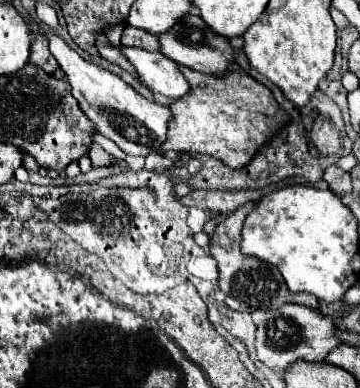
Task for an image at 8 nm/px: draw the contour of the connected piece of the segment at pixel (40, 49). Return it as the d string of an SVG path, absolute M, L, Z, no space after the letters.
M37 34L33 44L31 44L31 56L29 56L29 62L43 68L47 74L53 74L59 64L55 60L55 56L49 52L49 38L45 34Z

